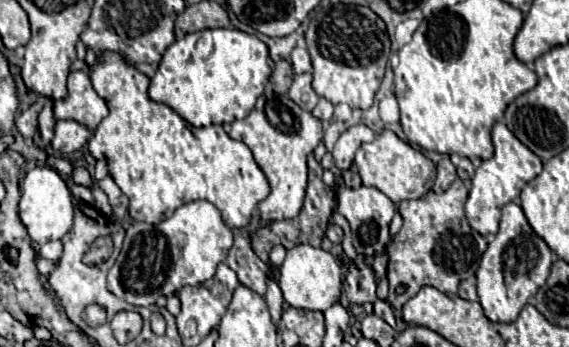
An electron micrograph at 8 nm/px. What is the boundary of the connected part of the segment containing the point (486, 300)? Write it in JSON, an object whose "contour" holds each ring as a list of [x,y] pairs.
{"contour":[[[516,202],[506,204],[502,208],[500,230],[488,244],[488,250],[484,252],[480,268],[476,272],[478,298],[484,308],[484,314],[492,322],[514,322],[524,304],[528,302],[528,298],[534,296],[550,276],[550,266],[552,266],[552,250],[532,230],[520,204]]]}

